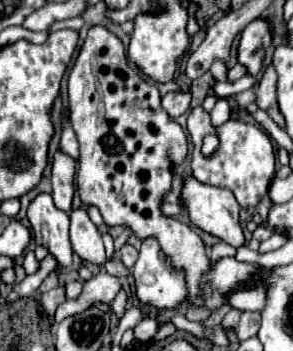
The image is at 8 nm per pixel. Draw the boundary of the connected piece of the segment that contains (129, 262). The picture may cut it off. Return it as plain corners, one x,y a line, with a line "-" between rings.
124,245
122,249
120,249
120,259
122,259
122,263
126,265
126,267
132,267
134,263
136,263
136,259
138,259
138,251
132,247
132,245

